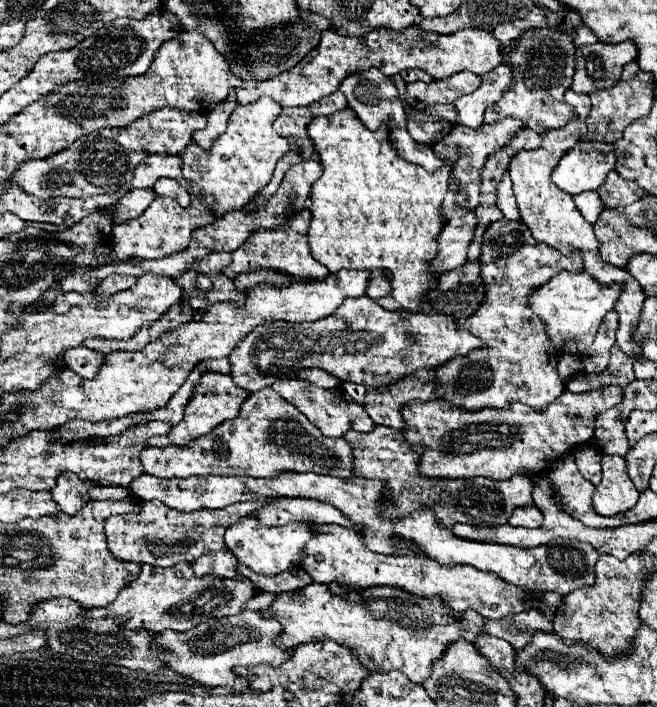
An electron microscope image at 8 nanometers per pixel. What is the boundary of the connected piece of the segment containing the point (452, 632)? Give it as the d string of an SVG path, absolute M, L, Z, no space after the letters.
M312 583L312 585L304 587L300 593L280 593L278 599L270 607L274 609L274 615L278 617L280 625L284 627L282 635L278 637L280 647L292 649L302 643L332 639L332 641L344 643L346 647L356 651L360 661L370 671L388 673L392 669L398 669L414 683L424 683L430 677L432 665L438 659L442 659L448 645L456 643L458 639L464 639L474 645L476 637L486 633L484 631L486 619L480 613L476 613L476 611L458 613L458 611L450 609L448 603L444 603L440 597L430 597L430 599L416 597L416 595L408 595L408 591L404 591L400 587L368 587L362 591L362 595L358 591L352 591L346 595L332 595L326 585Z

